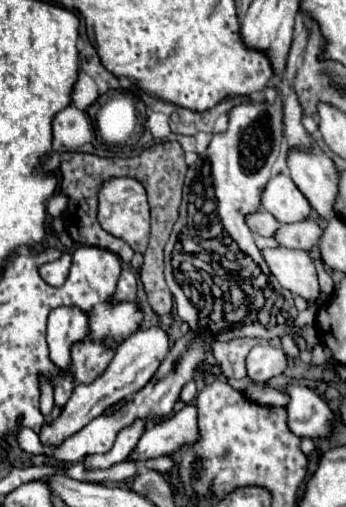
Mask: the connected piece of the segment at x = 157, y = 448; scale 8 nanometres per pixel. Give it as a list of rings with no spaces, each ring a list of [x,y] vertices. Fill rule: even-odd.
[[[187,404],[173,418],[155,422],[151,428],[147,426],[137,446],[131,450],[129,460],[141,462],[173,454],[179,452],[185,444],[191,444],[195,440],[197,440],[197,408],[193,404]]]

